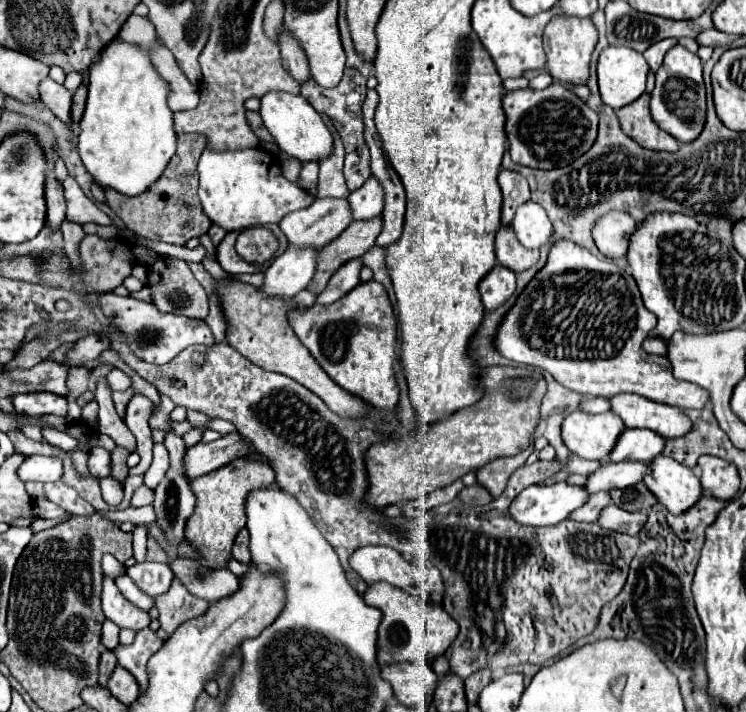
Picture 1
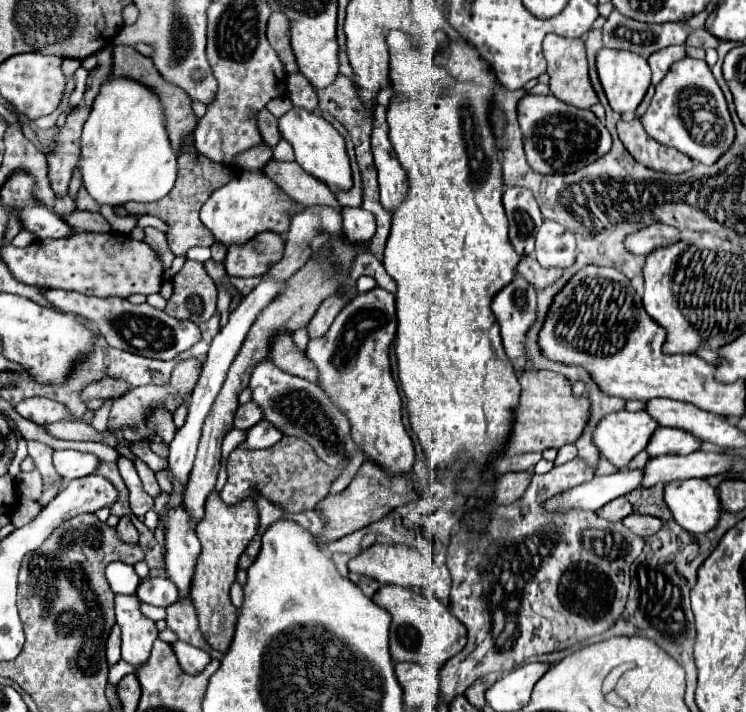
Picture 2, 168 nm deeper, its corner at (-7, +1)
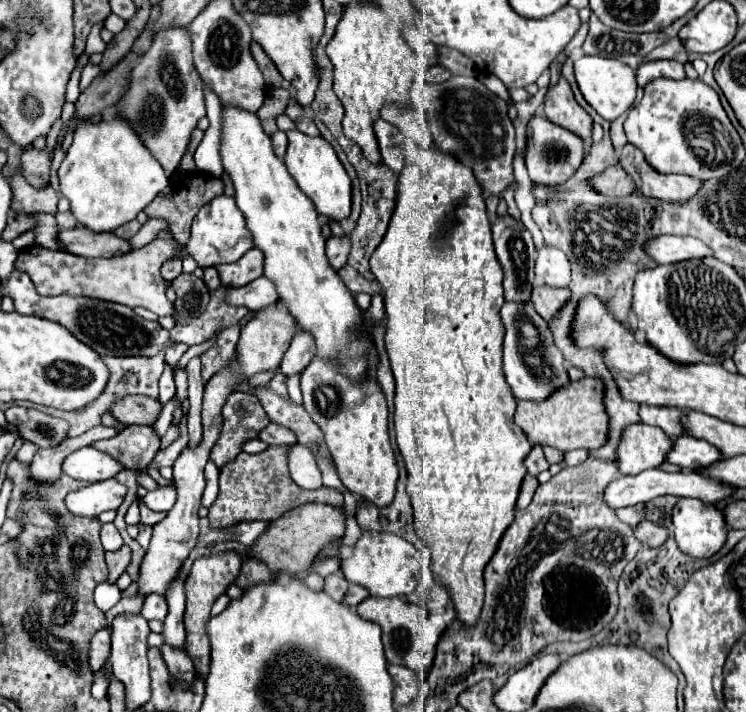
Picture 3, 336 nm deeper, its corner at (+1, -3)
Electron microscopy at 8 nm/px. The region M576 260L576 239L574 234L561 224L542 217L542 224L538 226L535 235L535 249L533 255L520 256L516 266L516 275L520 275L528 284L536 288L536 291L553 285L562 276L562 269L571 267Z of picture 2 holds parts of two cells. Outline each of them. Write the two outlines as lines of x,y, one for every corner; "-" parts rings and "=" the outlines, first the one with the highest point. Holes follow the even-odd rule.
542,217
535,235
533,257
544,268
566,269
576,260
576,239
574,234
561,224
=
524,255
520,256
516,266
516,275
522,276
528,284
532,284
532,287
539,291
551,284
553,285
562,276
562,269
556,267
544,268
537,263
532,255

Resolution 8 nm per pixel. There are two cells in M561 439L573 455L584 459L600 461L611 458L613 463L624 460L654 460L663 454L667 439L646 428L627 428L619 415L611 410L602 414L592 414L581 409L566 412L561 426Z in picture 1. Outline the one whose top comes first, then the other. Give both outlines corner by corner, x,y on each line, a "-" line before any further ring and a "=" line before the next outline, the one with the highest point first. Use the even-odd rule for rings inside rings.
580,409
566,412
561,428
561,439
573,455
602,462
612,454
627,425
611,410
592,414
=
627,428
609,455
613,463
624,460
654,460
663,454
667,439
646,428

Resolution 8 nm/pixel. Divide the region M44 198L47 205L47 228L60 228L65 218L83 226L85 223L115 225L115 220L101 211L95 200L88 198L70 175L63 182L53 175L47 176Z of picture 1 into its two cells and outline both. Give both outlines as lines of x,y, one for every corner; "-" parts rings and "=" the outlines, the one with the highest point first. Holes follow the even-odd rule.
47,176
44,187
44,198
47,205
47,228
60,228
62,220
66,218
67,208
63,195
63,185
55,176
=
67,175
62,185
67,219
83,226
85,223
95,223
103,226
115,225
115,220
101,211
95,200
88,198
83,193
74,177

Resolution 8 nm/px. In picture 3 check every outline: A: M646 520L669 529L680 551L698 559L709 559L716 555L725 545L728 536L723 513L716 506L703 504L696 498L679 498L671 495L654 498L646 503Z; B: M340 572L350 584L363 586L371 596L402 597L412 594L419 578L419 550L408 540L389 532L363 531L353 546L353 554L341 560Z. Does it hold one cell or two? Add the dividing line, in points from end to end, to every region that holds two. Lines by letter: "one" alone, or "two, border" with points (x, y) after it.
A: two, border (679, 498), (671, 511), (671, 531)
B: one

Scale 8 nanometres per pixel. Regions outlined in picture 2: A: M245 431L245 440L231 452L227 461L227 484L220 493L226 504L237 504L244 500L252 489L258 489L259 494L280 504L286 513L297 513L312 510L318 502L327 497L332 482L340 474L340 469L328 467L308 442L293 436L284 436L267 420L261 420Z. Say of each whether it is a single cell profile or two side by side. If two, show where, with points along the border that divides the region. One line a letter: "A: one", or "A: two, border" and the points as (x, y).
A: two, border (283, 435), (277, 442), (268, 447), (237, 449)

